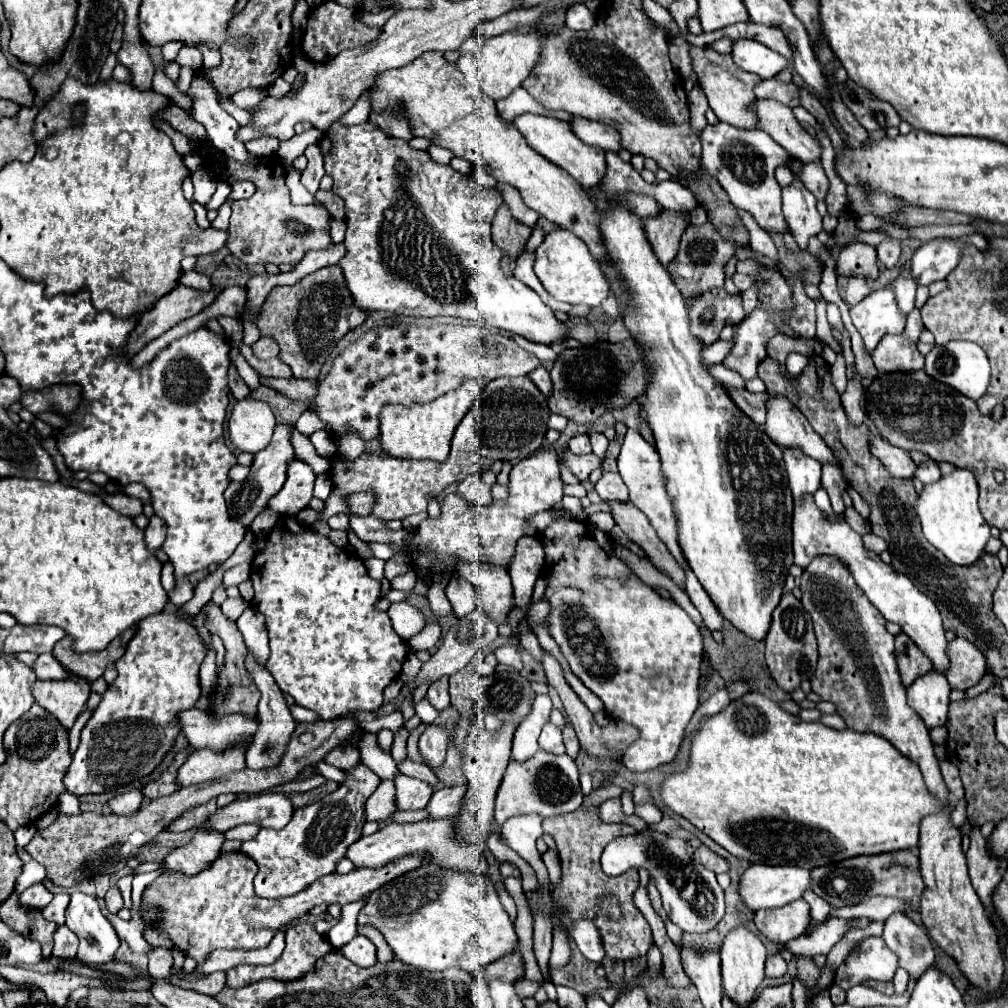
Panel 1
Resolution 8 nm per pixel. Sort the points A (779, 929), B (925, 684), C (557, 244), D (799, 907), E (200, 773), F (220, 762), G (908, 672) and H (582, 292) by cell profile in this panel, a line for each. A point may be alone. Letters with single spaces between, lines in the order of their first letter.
A D
B
C H
E F
G

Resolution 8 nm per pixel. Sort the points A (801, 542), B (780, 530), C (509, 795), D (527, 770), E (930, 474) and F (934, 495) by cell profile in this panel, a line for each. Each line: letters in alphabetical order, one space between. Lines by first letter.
A
B
C D
E
F

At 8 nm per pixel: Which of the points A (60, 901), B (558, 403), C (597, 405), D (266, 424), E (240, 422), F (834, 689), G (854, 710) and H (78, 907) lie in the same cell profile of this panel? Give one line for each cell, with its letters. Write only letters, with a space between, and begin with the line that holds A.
A
B C
D E
F G
H

